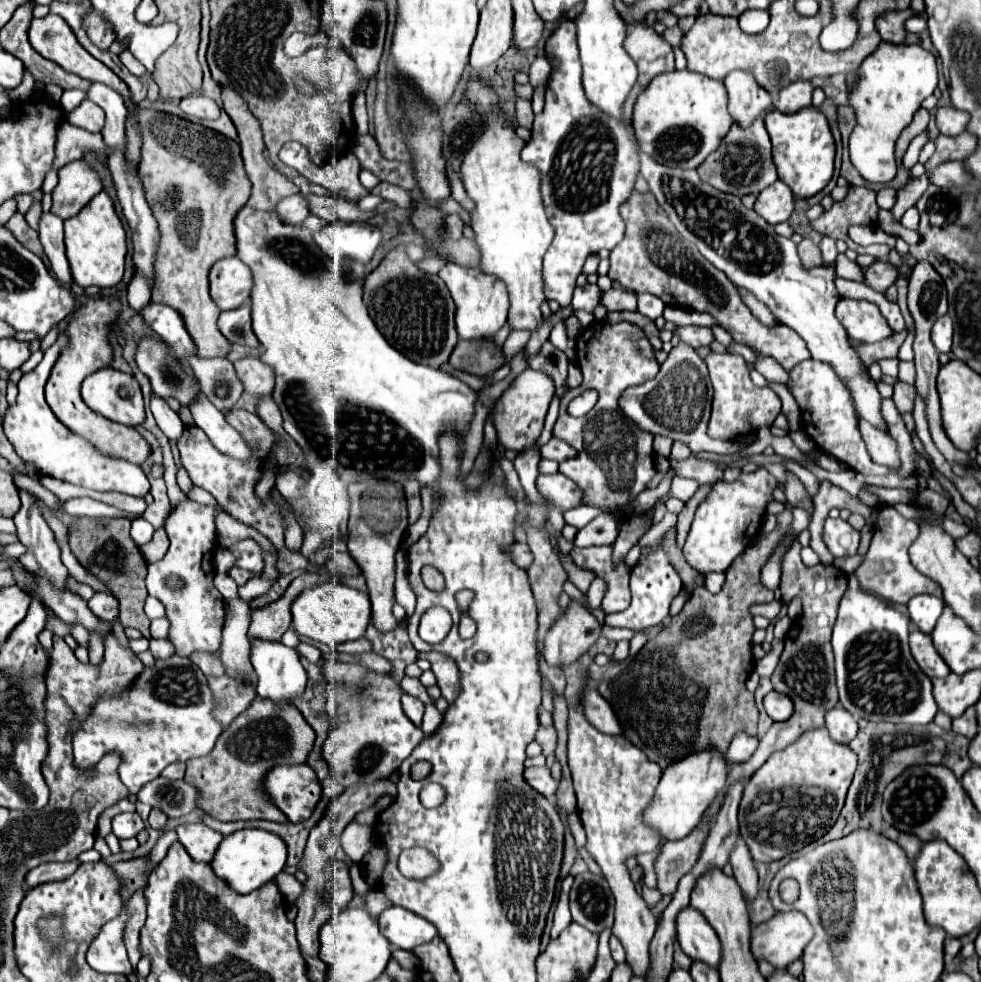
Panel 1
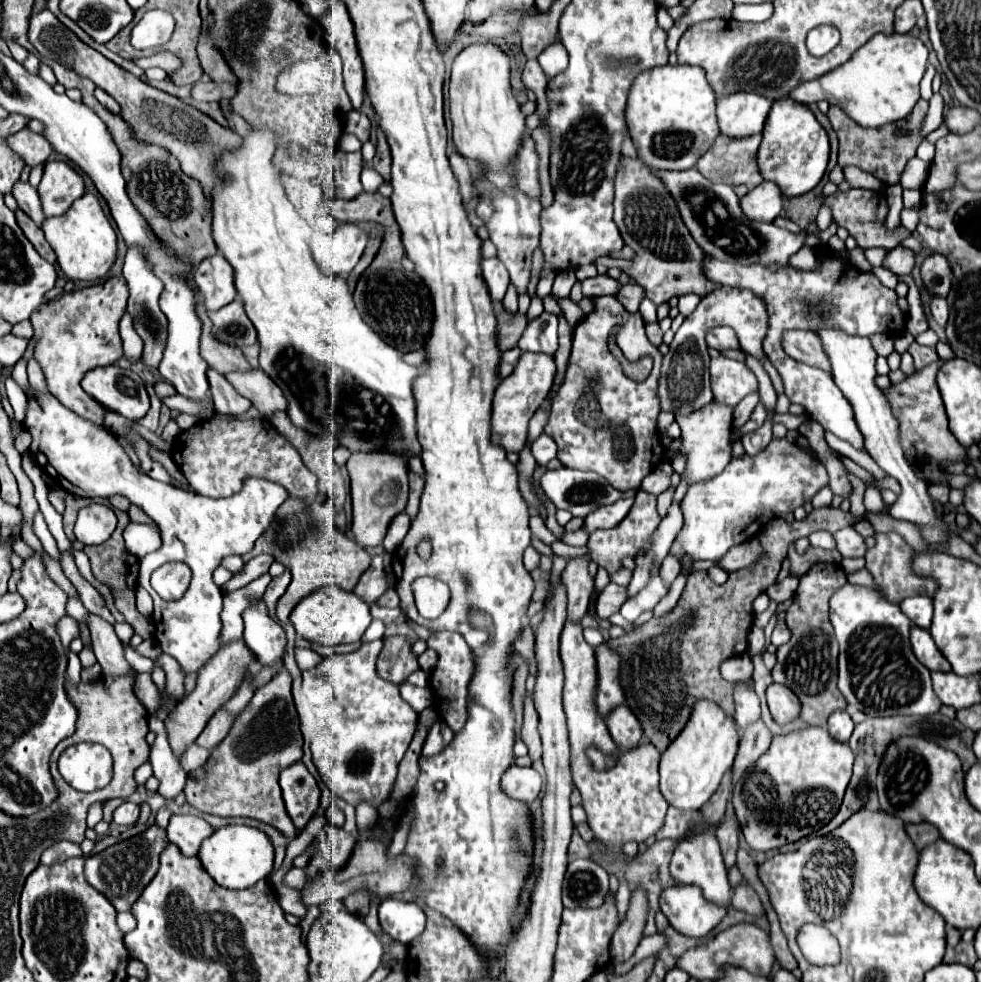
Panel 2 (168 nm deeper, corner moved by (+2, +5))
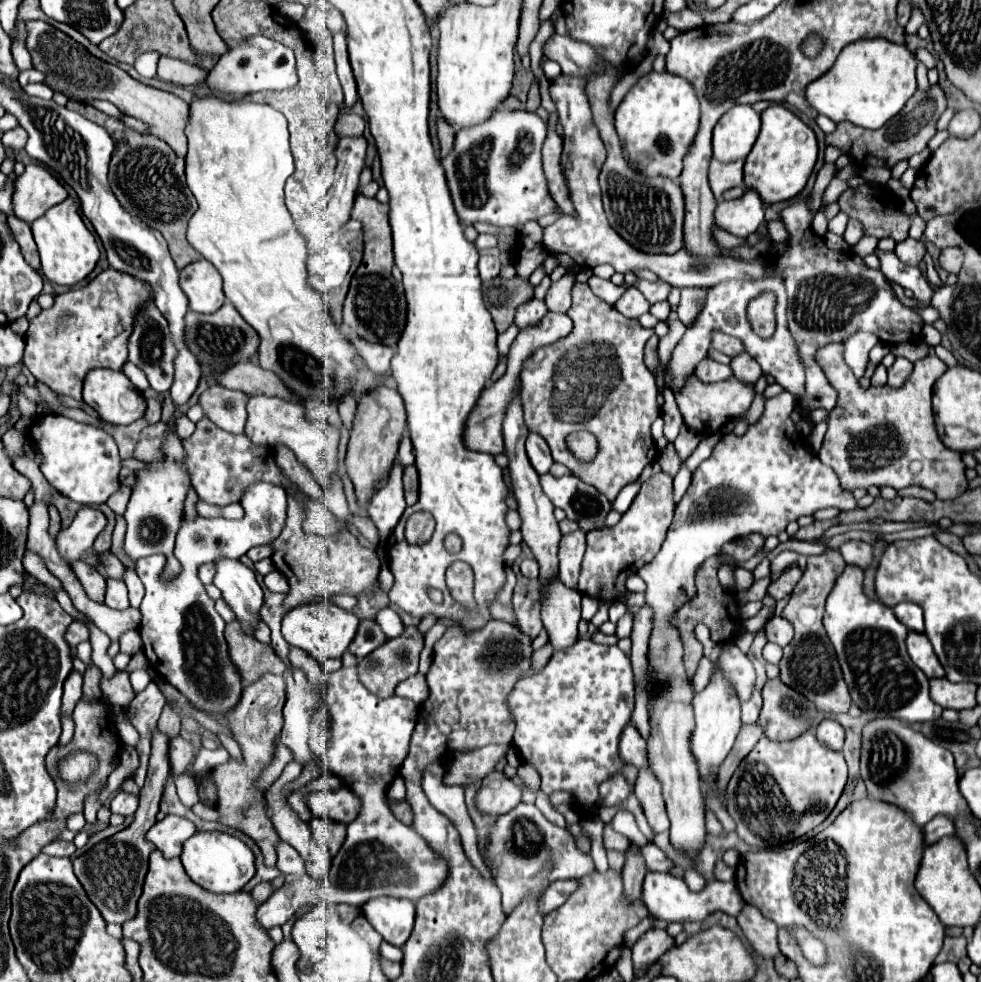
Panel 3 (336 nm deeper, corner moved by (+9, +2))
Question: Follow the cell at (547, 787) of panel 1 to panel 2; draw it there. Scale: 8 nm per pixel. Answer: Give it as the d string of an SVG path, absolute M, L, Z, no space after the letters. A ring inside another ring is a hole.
M511 765L507 773L503 773L501 785L503 785L503 793L507 793L511 799L531 803L537 799L543 779L533 767Z

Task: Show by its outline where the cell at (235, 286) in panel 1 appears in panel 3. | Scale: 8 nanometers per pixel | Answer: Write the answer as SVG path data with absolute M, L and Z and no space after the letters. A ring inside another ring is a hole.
M208 260L192 262L180 270L180 288L190 300L190 310L212 314L224 304L222 276Z

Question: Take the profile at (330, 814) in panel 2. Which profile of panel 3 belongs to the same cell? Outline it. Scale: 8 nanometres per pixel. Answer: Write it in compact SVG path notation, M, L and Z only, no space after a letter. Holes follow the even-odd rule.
M348 788L324 790L308 794L308 808L312 816L328 818L334 822L352 822L356 818L356 796L348 792Z

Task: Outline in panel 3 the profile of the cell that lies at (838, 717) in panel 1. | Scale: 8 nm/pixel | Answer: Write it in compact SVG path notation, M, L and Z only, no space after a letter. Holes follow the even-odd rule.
M824 718L818 728L816 728L816 738L820 744L832 748L832 750L842 750L844 744L844 728L832 720L832 718Z

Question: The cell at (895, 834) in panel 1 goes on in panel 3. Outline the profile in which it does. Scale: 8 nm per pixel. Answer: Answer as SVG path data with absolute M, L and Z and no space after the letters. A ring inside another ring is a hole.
M936 816L936 820L930 820L922 828L922 834L924 834L924 844L930 846L930 844L934 844L936 840L940 840L944 836L952 836L954 828L952 828L952 822L946 816Z

